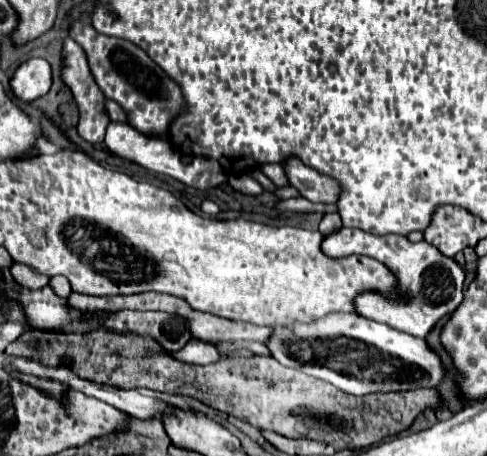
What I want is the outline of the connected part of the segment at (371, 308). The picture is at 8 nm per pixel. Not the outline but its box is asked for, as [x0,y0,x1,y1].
[322,229,466,337]

